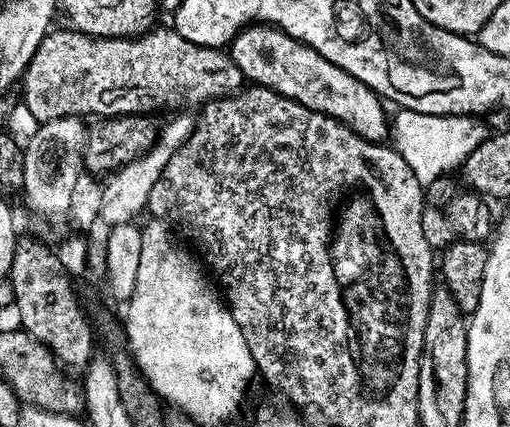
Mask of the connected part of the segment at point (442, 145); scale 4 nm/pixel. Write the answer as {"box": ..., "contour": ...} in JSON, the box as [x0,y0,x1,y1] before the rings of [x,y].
{"box":[392,109,488,186],"contour":[[[404,109],[396,113],[392,118],[392,145],[423,186],[439,181],[446,172],[459,169],[488,136],[488,129],[471,115],[426,114]]]}

